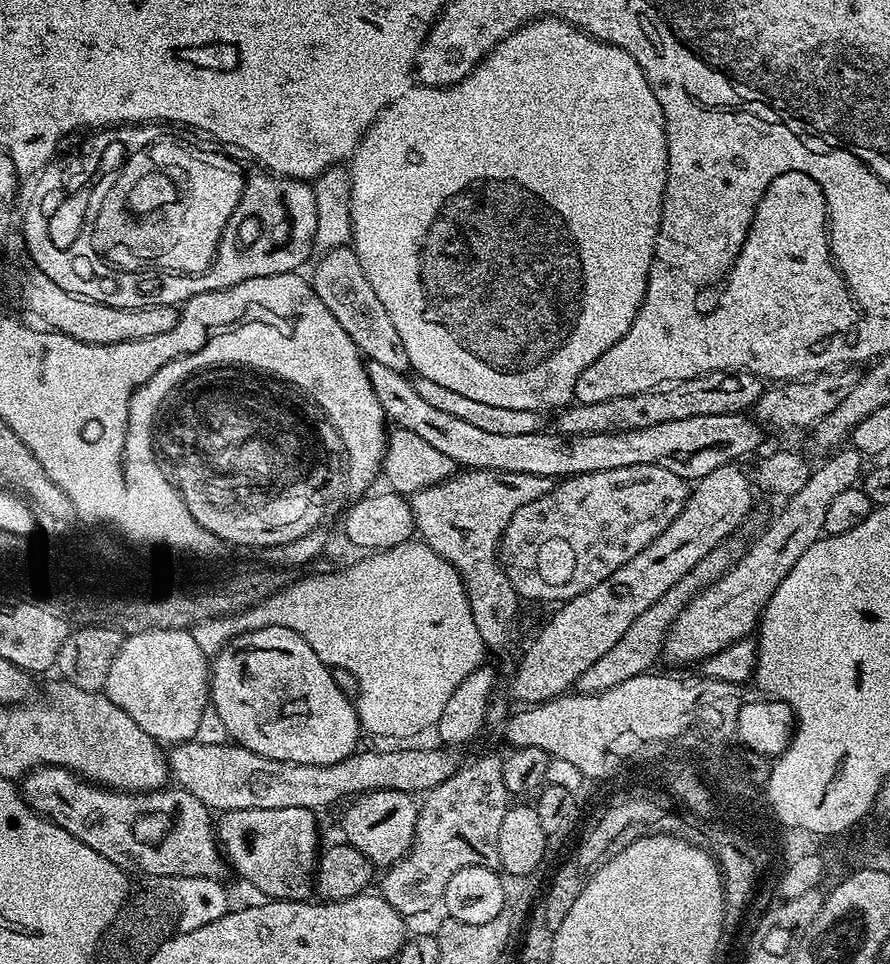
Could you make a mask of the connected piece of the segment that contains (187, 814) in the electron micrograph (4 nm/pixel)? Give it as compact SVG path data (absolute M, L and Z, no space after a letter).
M35 768L23 777L22 795L39 816L45 816L50 822L62 826L66 834L74 834L78 842L86 842L90 850L98 850L102 858L110 858L114 866L129 874L141 872L144 876L220 880L224 868L226 872L226 857L218 843L213 813L182 787L165 786L154 792L118 792L114 788L101 788L99 784L84 780L65 768Z

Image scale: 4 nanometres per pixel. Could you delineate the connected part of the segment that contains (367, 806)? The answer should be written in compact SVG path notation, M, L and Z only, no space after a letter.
M383 788L377 792L365 792L349 804L352 805L344 812L343 839L350 846L362 850L373 866L391 866L407 856L412 849L418 811L413 793Z

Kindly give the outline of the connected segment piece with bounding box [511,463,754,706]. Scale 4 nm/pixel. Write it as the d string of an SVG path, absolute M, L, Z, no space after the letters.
M739 463L718 466L718 470L710 470L710 474L695 481L681 513L662 534L658 534L658 538L654 538L654 542L650 542L650 546L646 546L646 550L634 554L626 566L618 566L618 570L614 570L610 578L598 582L598 586L590 586L590 590L557 607L560 609L549 618L548 625L529 644L527 641L519 657L520 669L512 680L513 701L521 700L521 705L531 706L565 695L578 677L586 674L586 670L590 670L590 666L634 626L638 614L646 614L678 578L690 574L710 550L735 533L732 531L747 518L752 508L754 491L753 481L740 467Z

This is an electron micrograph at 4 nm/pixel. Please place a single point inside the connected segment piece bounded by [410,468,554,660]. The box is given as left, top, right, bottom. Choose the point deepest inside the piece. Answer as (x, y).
(463, 519)

